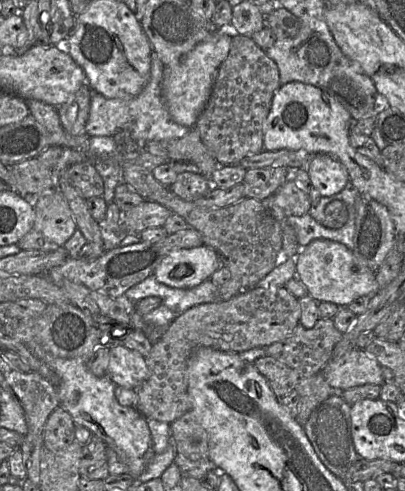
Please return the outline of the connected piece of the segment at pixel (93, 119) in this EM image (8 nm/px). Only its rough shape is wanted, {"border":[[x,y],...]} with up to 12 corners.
{"border":[[152,49],[150,80],[131,99],[92,93],[86,133],[129,131],[139,148],[184,137],[163,95]]}

